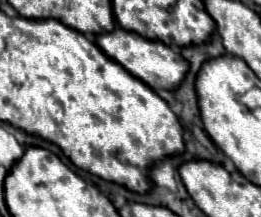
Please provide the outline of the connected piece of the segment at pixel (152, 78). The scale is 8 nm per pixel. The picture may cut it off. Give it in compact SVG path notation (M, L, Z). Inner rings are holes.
M115 28L113 32L105 32L97 36L97 46L115 62L119 62L121 66L125 66L135 78L143 80L145 84L149 84L155 90L169 90L173 92L175 86L179 86L179 82L183 82L185 74L187 74L187 60L173 50L171 46L163 44L163 42L155 42L155 40L147 40L135 32L127 32L123 28Z

